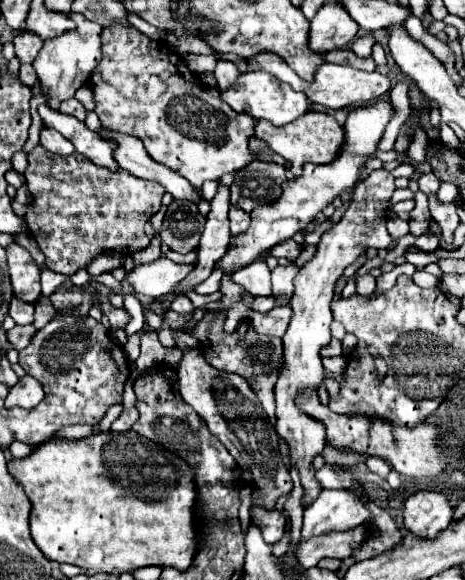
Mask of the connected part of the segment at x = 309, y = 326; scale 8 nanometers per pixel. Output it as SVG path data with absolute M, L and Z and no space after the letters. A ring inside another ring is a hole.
M374 170L368 174L366 180L356 184L352 192L350 206L346 208L344 216L332 224L332 228L322 234L314 258L300 268L298 276L294 278L294 296L290 302L290 308L294 310L294 316L290 320L290 326L282 338L284 342L284 372L280 374L274 396L276 396L276 430L282 438L290 444L290 462L300 472L300 482L304 486L304 502L306 506L316 500L320 494L320 484L314 478L312 458L324 450L326 444L326 428L320 420L308 416L296 402L300 392L304 394L308 388L318 388L324 380L324 368L322 368L322 356L320 350L328 346L330 342L330 322L332 322L332 310L330 302L334 296L334 282L342 276L344 268L356 262L368 248L388 248L392 242L392 236L386 230L386 216L390 198L396 190L394 176L388 170Z

